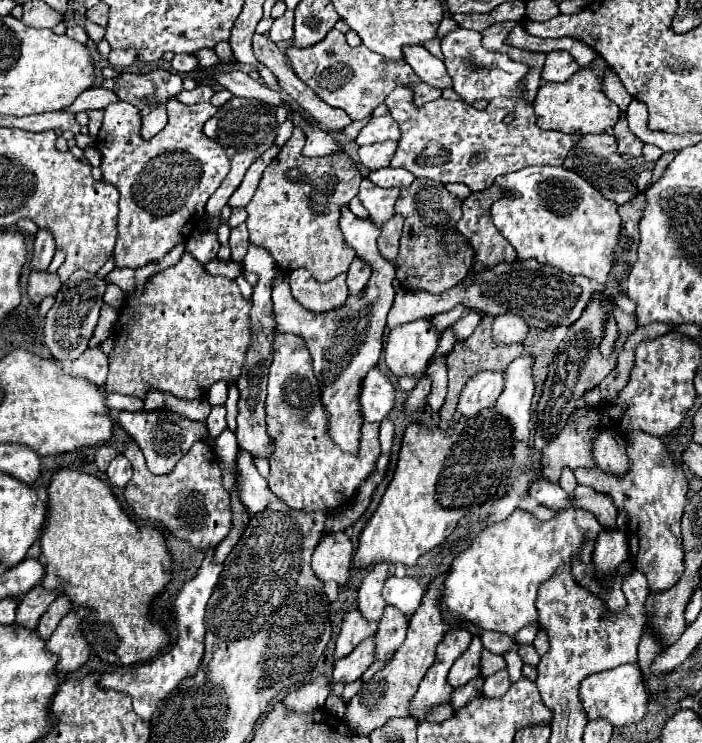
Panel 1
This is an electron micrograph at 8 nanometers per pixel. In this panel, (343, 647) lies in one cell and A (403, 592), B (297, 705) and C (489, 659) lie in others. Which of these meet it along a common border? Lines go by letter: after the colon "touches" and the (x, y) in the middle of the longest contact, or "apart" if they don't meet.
A: apart
B: apart
C: apart

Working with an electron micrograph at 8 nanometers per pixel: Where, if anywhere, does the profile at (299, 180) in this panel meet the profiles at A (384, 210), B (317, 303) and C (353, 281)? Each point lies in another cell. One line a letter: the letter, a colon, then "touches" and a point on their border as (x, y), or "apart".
A: touches (359, 185)
B: touches (312, 274)
C: touches (349, 265)

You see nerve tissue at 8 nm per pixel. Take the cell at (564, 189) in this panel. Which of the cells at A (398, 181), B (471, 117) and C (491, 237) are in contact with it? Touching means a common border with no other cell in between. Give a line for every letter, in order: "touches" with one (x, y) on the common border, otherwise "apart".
A: apart
B: touches (525, 167)
C: touches (496, 226)

